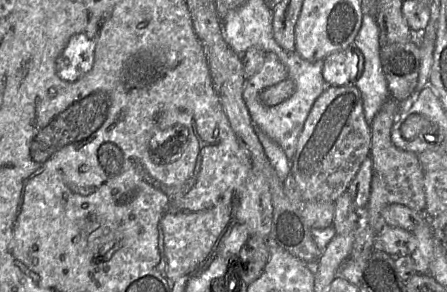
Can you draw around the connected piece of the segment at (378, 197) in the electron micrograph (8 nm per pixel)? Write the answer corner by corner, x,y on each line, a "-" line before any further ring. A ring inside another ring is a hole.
389,97
373,118
371,124
371,151
373,176
369,203
364,211
366,223
379,235
386,226
382,210
393,203
405,205
417,212
424,212
424,171
416,153
396,147
391,140
391,130
402,108
402,102

